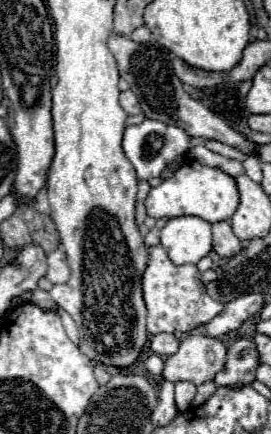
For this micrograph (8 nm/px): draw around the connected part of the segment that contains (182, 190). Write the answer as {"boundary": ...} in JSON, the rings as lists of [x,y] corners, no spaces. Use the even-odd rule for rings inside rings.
{"boundary":[[[191,160],[183,164],[171,178],[163,180],[159,186],[151,188],[145,206],[147,214],[153,218],[175,218],[175,216],[199,216],[207,222],[221,222],[229,220],[239,202],[239,190],[237,190],[237,180],[223,172],[221,168],[209,168],[199,164],[197,160]]]}

